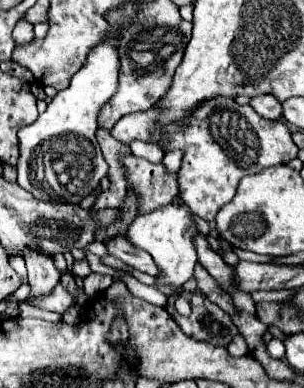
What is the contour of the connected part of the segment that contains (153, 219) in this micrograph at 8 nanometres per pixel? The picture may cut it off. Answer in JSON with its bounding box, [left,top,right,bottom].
[126,205,198,289]

